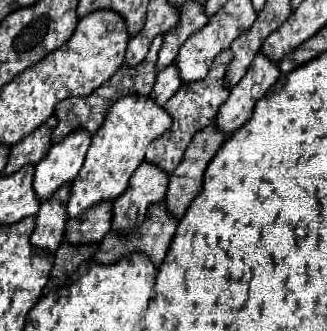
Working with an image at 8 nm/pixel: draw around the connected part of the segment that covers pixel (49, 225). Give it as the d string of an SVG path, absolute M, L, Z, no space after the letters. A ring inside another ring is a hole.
M70 183L62 185L50 199L42 201L40 211L36 215L36 229L32 233L32 243L34 247L46 249L54 253L58 245L64 239L64 227L66 227L66 201L70 195Z

